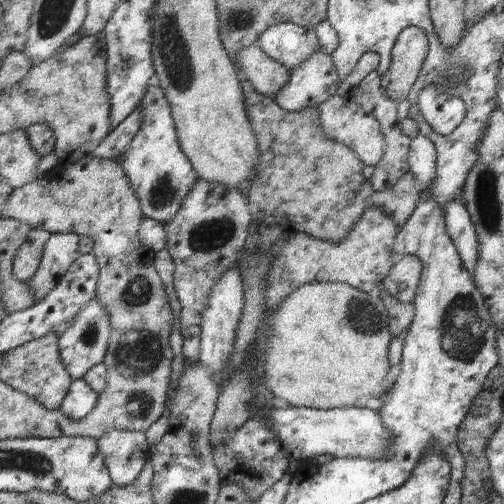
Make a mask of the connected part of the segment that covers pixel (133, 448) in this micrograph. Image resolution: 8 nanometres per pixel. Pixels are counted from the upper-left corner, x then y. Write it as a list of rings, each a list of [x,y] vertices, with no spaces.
[[[109,430],[96,441],[115,485],[131,484],[152,458],[153,446],[143,431]]]

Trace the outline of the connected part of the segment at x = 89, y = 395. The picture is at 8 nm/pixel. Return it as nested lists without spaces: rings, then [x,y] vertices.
[[[84,378],[74,379],[60,410],[72,420],[80,421],[91,414],[99,397],[100,394]]]

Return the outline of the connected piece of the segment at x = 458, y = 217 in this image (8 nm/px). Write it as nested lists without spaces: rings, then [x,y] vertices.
[[[449,201],[443,205],[443,222],[446,233],[452,240],[461,260],[461,266],[469,273],[470,279],[474,271],[477,250],[477,239],[474,224],[469,213],[459,201]]]

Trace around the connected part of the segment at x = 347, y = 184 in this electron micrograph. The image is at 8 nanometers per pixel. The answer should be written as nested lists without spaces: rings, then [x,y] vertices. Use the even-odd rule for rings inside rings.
[[[237,69],[237,73],[241,81],[250,129],[259,153],[256,175],[247,182],[250,184],[246,192],[249,204],[263,214],[285,216],[292,230],[298,233],[333,244],[342,241],[360,219],[366,208],[366,200],[373,192],[370,182],[361,174],[364,165],[350,148],[323,136],[318,129],[320,122],[316,108],[307,107],[300,111],[283,110],[273,98],[258,93],[250,80],[243,77],[241,69]]]

